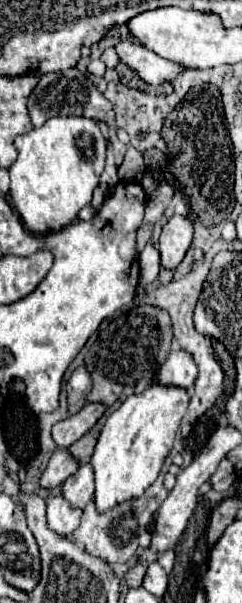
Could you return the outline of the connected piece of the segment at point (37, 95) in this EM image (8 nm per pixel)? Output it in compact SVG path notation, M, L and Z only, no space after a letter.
M75 67L61 71L61 73L45 73L39 77L39 83L29 95L27 101L29 117L33 127L43 125L49 117L67 117L67 115L81 115L81 117L91 117L91 119L105 119L107 125L115 123L113 109L109 101L97 91L97 87Z

